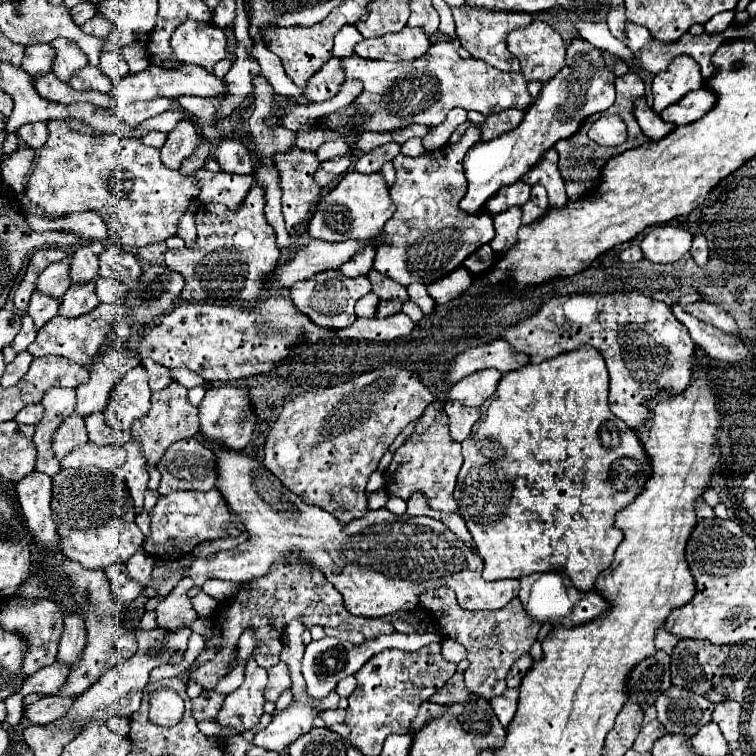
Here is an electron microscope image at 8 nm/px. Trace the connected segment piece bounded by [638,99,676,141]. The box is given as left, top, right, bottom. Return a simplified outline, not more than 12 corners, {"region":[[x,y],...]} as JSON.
{"region":[[638,105],[638,125],[650,141],[660,141],[674,123],[662,121],[646,105]]}

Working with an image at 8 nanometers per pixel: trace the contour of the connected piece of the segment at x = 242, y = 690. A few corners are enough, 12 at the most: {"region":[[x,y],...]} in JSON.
{"region":[[250,655],[216,721],[238,733],[262,715],[268,671]]}

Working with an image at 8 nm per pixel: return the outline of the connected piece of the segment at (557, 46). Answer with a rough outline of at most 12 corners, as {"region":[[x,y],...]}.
{"region":[[534,21],[508,35],[526,81],[550,81],[566,43]]}

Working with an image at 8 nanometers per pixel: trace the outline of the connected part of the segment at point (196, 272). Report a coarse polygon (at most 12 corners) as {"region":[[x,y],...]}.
{"region":[[260,185],[238,211],[196,211],[192,249],[164,263],[184,301],[258,303],[278,265]]}

